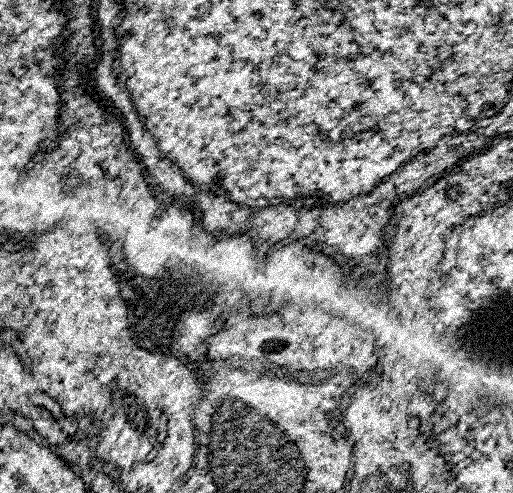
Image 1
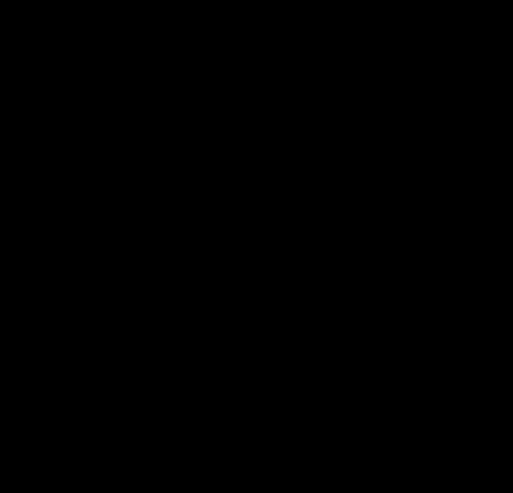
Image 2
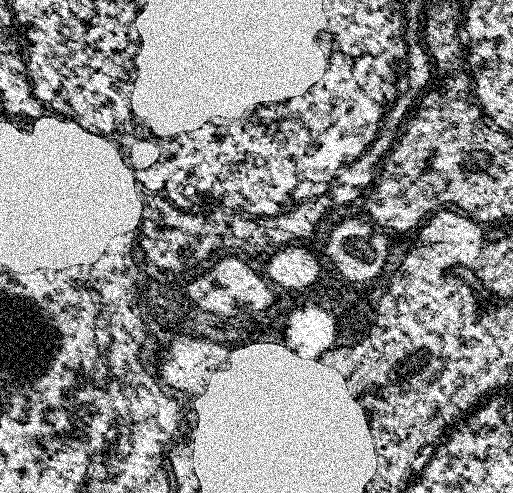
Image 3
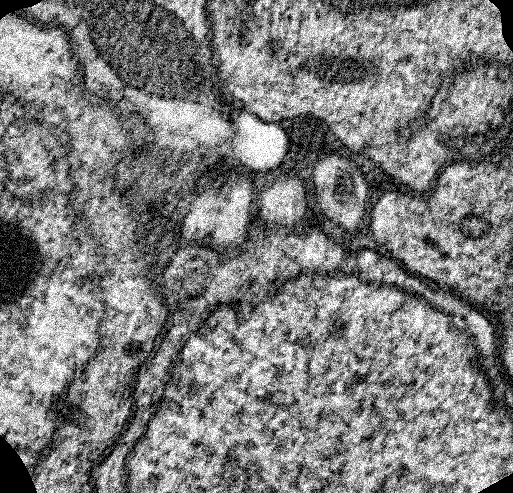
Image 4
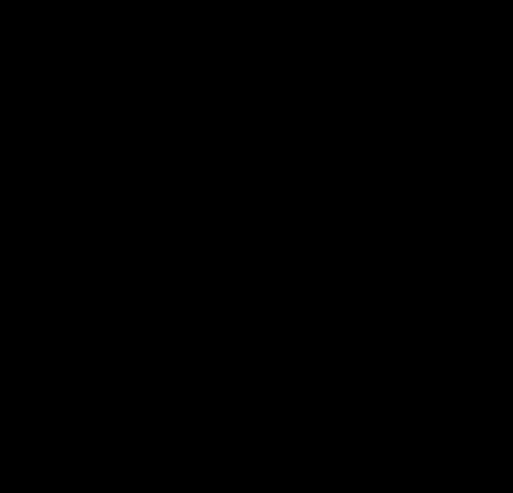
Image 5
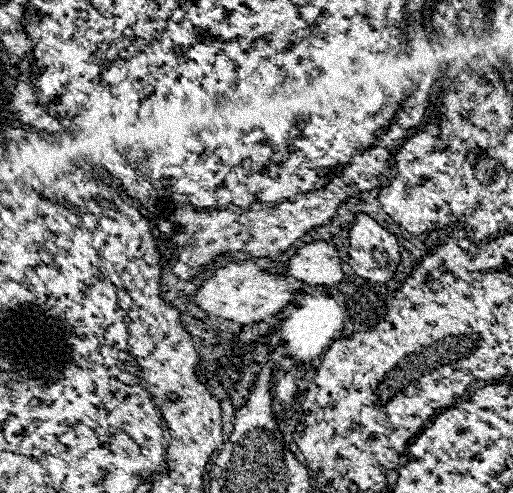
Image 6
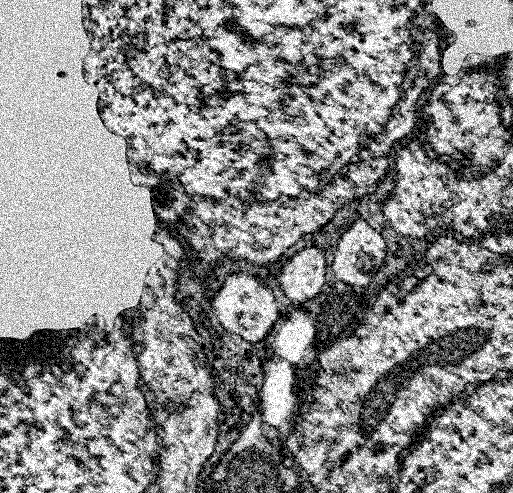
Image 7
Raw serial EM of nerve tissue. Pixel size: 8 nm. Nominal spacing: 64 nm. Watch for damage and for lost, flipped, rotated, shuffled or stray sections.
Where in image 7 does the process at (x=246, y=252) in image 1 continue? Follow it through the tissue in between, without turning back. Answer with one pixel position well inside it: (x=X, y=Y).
(x=303, y=275)

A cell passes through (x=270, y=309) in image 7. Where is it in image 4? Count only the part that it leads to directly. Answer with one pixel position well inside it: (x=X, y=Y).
(x=221, y=213)

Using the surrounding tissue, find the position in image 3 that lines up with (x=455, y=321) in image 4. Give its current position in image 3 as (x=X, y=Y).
(x=401, y=88)

